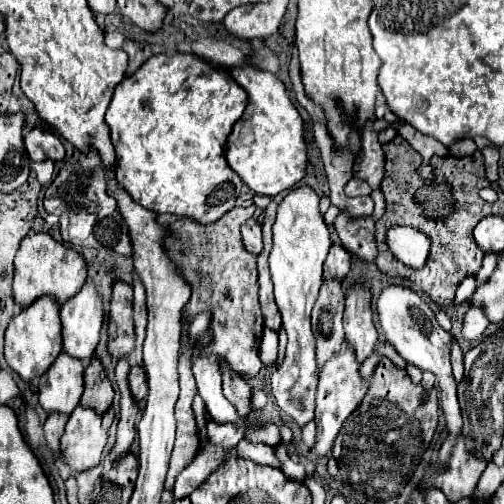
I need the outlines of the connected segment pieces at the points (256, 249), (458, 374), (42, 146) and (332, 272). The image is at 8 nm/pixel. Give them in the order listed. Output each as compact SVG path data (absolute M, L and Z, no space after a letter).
M254 217L242 225L242 241L252 255L258 255L262 251L262 227Z
M456 341L452 345L452 373L454 373L456 383L460 383L464 377L464 353Z
M32 129L26 137L24 137L28 155L32 161L44 161L44 159L52 159L52 161L62 161L64 159L64 145L62 141L44 129Z
M340 243L332 245L332 249L328 251L328 257L324 261L324 277L344 279L346 273L350 271L350 261L352 261L352 255Z

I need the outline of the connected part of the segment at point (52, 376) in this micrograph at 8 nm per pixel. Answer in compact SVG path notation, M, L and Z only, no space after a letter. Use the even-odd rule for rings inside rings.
M60 353L52 367L40 377L40 405L46 413L66 413L70 415L82 397L82 375L84 375L84 365L80 359L72 359L68 353Z

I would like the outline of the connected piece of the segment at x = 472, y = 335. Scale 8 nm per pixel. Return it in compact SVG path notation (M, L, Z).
M470 307L468 309L468 317L464 319L464 329L462 329L462 335L466 337L466 339L478 339L482 333L484 333L484 329L488 327L488 317L486 317L486 313L484 313L484 309L482 307Z

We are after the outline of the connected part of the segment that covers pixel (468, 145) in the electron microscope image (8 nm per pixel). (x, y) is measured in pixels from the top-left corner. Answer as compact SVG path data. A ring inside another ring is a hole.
M460 139L460 141L456 141L456 143L452 143L450 147L448 147L448 151L450 151L450 155L456 155L456 157L464 157L464 155L472 155L474 151L476 151L476 143L472 141L472 139Z

